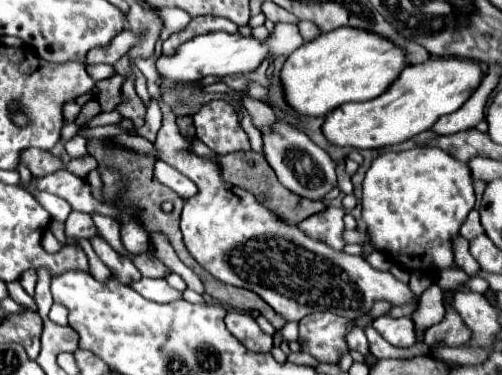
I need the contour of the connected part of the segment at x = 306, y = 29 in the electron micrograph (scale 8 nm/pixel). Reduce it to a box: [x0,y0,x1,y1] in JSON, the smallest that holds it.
[298,21,320,41]

